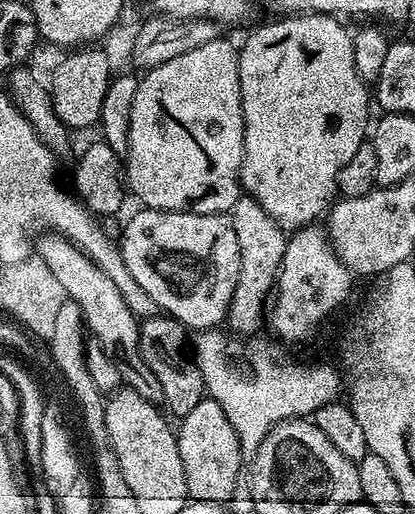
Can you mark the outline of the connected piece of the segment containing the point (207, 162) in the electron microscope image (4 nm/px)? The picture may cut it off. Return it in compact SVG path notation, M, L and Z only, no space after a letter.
M216 39L201 47L193 47L193 51L185 51L185 55L177 55L177 59L169 59L169 63L161 63L155 69L148 69L142 74L137 95L133 99L133 111L129 119L129 147L125 154L125 185L140 202L140 206L149 209L160 209L166 213L222 213L230 214L232 207L241 196L239 168L243 162L243 104L241 103L241 83L239 82L239 49L231 46L224 39Z

